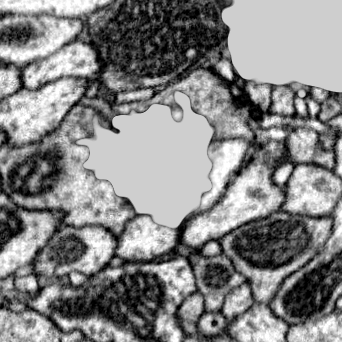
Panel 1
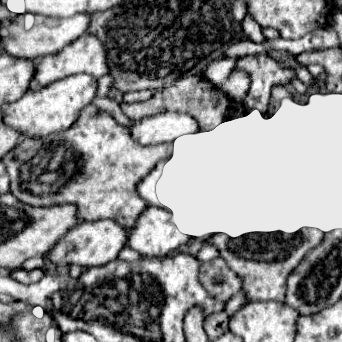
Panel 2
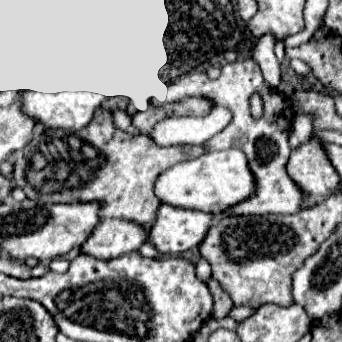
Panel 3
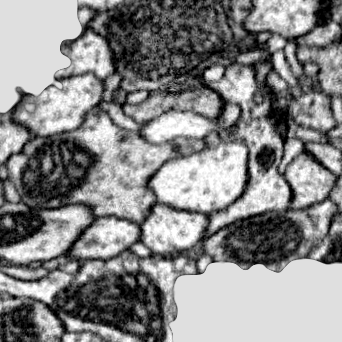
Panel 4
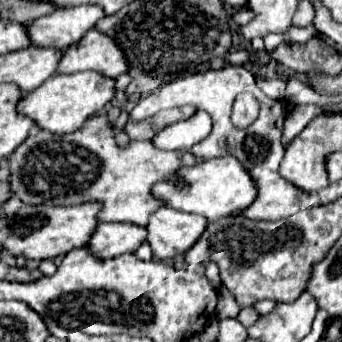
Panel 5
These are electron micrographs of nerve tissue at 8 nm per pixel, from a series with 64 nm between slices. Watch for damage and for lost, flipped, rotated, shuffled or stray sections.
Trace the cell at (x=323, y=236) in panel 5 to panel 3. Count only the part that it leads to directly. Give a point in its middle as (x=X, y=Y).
(x=253, y=257)

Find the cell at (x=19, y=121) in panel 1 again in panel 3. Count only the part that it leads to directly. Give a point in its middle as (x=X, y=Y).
(x=65, y=102)

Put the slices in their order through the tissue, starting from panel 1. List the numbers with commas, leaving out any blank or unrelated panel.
1, 2, 4, 3, 5

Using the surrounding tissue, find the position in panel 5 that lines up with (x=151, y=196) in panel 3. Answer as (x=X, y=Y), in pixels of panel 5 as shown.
(x=141, y=201)

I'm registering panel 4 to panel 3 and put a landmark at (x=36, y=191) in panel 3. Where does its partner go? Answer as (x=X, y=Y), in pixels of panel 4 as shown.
(x=37, y=196)

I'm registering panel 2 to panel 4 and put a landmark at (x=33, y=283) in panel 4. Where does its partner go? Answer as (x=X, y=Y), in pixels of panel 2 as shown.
(x=30, y=284)

